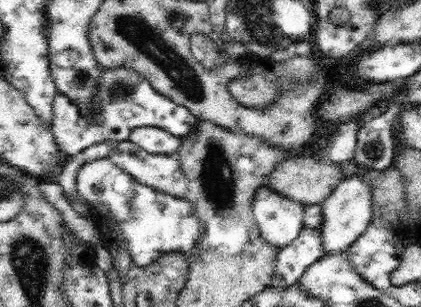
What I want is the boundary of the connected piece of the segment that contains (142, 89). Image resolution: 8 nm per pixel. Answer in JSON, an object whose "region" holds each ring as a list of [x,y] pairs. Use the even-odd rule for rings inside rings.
{"region":[[[131,67],[103,68],[98,78],[98,88],[93,90],[87,111],[74,103],[66,93],[56,92],[53,102],[52,134],[56,144],[67,156],[78,154],[88,146],[104,140],[129,140],[132,129],[156,127],[177,137],[190,138],[198,132],[199,118],[190,109],[160,93],[152,81]]]}

